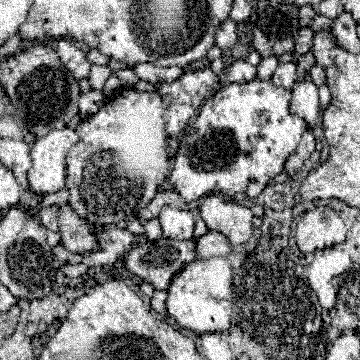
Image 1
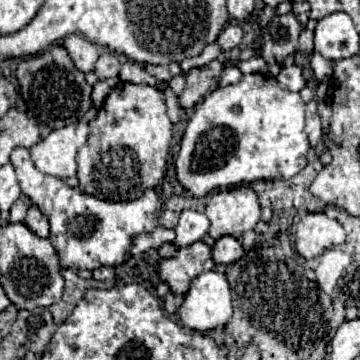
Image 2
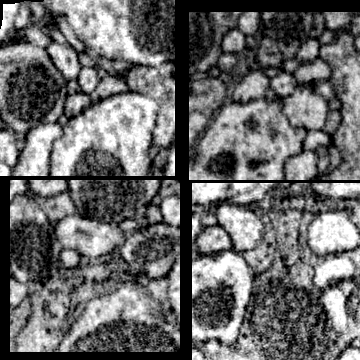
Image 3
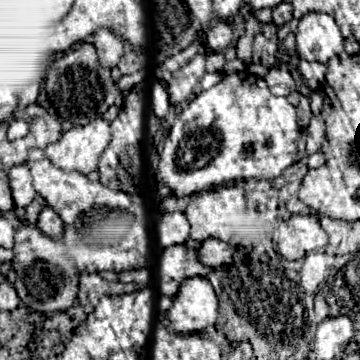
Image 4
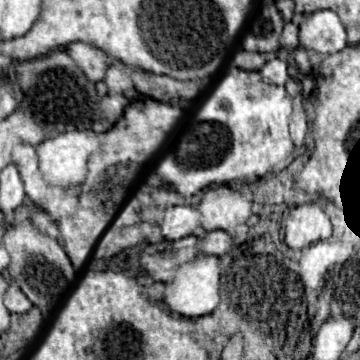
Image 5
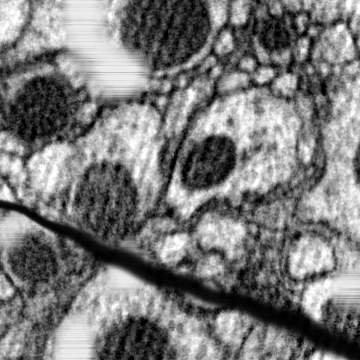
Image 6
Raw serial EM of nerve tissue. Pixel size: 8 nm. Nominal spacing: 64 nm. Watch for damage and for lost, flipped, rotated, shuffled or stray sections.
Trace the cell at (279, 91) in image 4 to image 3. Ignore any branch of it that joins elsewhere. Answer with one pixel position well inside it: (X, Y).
(283, 85)

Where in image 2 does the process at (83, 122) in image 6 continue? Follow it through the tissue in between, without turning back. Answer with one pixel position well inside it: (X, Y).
(100, 92)

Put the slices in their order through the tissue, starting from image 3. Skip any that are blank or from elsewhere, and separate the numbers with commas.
3, 1, 6, 5, 2, 4

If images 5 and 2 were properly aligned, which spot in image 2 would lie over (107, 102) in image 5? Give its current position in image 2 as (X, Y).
(92, 92)

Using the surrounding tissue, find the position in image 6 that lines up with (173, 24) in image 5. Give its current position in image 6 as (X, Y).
(156, 26)

